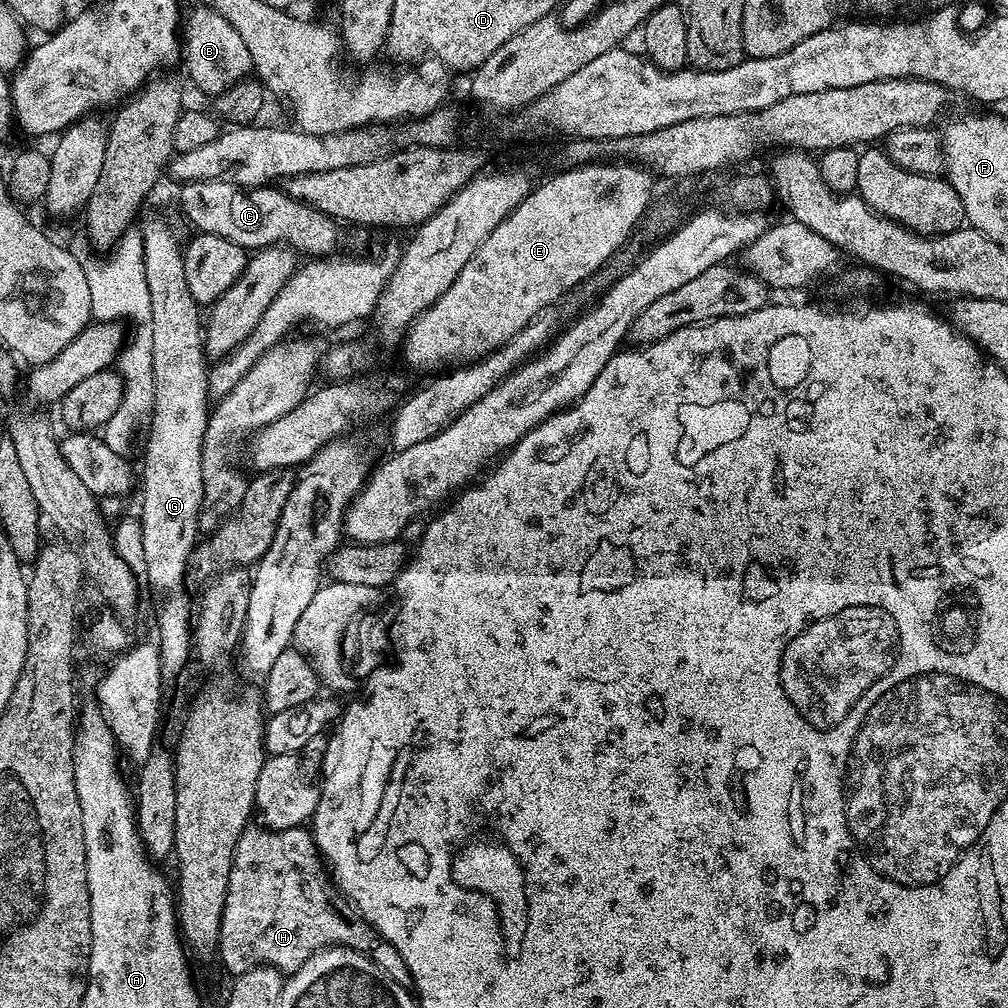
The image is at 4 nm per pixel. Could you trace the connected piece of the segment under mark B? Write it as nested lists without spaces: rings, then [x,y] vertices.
[[[198,6],[194,9],[192,13],[187,13],[186,19],[182,24],[182,64],[188,67],[188,76],[201,88],[204,92],[209,92],[210,95],[216,96],[219,92],[224,92],[229,88],[229,90],[235,89],[236,83],[242,79],[245,79],[253,71],[252,59],[250,58],[250,50],[246,50],[246,42],[242,42],[242,34],[238,34],[238,30],[234,30],[234,26],[229,20],[224,18],[222,14],[218,14],[215,8],[207,8],[205,6]]]

